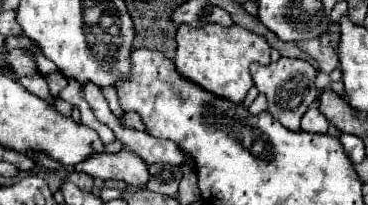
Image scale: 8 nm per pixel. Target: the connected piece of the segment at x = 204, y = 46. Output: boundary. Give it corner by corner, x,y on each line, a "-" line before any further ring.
206,25
202,29
192,29
192,27
178,27
176,33
176,57
174,65
178,73
200,85
202,89
228,99
232,103
242,103
250,87
254,85
250,77
250,63
260,63
268,65
270,63
270,45
266,43
264,37
246,31
240,25
232,27
222,27
222,25

